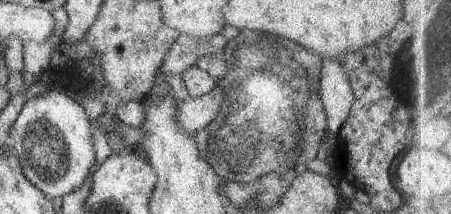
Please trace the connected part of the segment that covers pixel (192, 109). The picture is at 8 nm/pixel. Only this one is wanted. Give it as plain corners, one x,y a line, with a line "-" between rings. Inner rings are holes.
167,74
164,79
174,93
174,102
178,107
177,119
184,132
195,135
219,115
225,101
225,90
221,86
217,85
208,94
194,98
189,95
181,74

